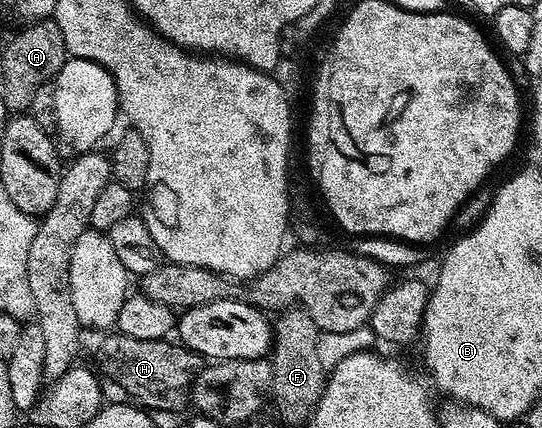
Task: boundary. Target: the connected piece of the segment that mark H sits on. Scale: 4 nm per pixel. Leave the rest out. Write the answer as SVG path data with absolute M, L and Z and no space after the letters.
M120 333L102 335L105 336L97 347L96 366L106 380L109 378L111 382L118 383L130 395L128 398L142 408L184 412L191 384L203 366L202 356L193 354L188 347L168 338L141 341L139 337L127 337Z

